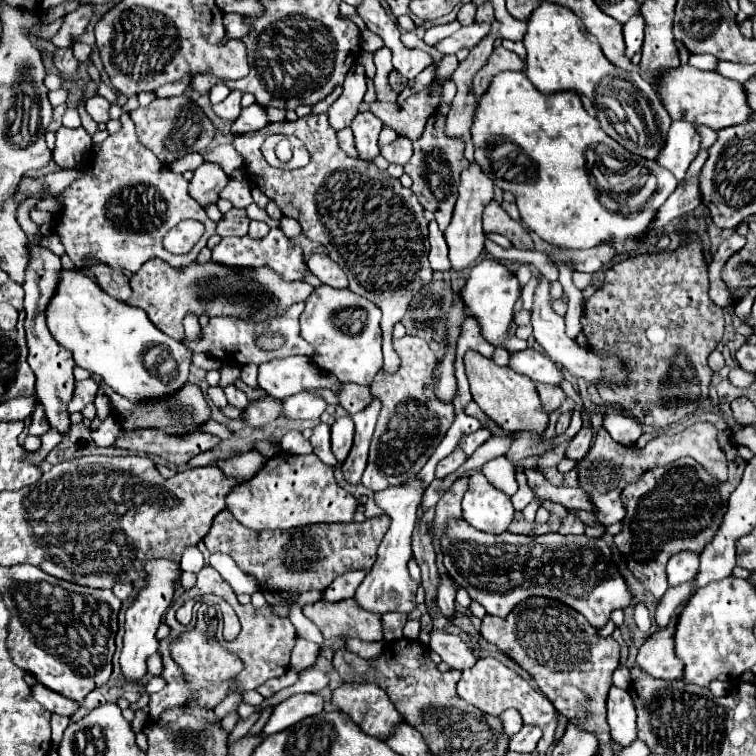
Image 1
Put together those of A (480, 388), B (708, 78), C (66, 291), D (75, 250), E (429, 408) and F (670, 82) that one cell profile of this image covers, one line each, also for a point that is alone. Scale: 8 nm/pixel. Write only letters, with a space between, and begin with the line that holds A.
A
B F
C
D
E

